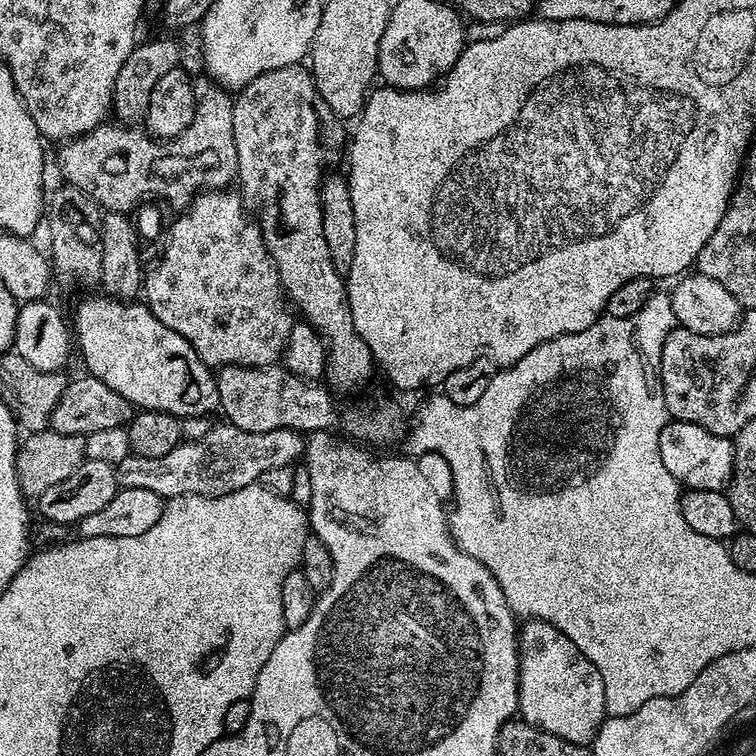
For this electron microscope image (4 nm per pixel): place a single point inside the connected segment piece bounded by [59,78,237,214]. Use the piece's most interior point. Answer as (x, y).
(120, 168)

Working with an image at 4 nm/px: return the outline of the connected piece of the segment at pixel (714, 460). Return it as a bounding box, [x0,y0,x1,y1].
[660,419,732,492]

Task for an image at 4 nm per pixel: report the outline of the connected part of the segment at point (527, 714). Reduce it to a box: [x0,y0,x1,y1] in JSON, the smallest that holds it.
[516,619,606,745]

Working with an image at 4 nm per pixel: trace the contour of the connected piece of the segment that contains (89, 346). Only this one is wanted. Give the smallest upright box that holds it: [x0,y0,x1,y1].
[74,294,220,416]

